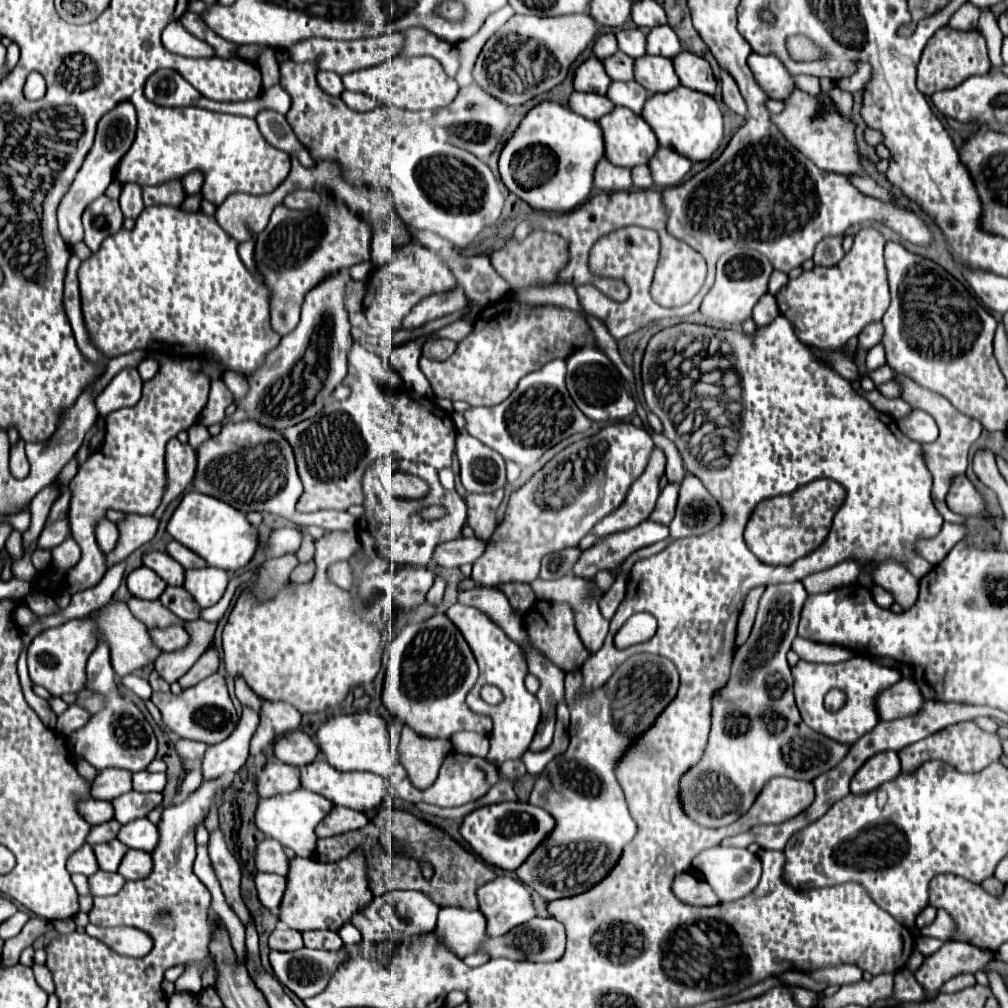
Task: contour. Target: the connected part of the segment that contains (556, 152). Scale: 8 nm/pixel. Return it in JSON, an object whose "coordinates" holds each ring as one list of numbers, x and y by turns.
{"coordinates":[[542,101,532,107,512,137,506,141,498,171,502,183,532,209,544,213,568,213,582,205,594,179,594,167,604,157,602,129,596,121,584,119,554,101]]}

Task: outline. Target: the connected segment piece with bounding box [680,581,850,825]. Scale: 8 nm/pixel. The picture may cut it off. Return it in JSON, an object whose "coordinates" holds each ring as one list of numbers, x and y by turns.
{"coordinates":[[798,581,766,587,760,599,752,633,734,655,730,679,722,689,718,689,718,693,714,693,714,721,710,727,706,753,702,755,702,761,698,761,698,765,694,765,694,769,690,769,690,773,686,773,686,777,680,781,682,809,686,809,686,815,690,815,692,821,698,821,698,825,730,825,740,815,744,815,744,809,750,809,768,779,784,775,792,779,812,781,820,773,836,767,850,749,850,745,838,745,838,741,830,741,830,737,814,733,814,729,810,729,802,721,794,703,792,675,786,653,792,645,792,639,796,637,802,601,806,601,806,597,806,589]]}

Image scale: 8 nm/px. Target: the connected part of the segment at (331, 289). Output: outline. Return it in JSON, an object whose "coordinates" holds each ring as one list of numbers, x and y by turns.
{"coordinates":[[342,269,314,287,304,299,298,327,284,335,278,347,266,355,266,365,262,365,254,377,246,377,246,381,250,381,250,393,236,405,250,421,284,431,286,427,320,413,326,397,342,383,346,377,346,355,352,343,348,311,344,307,348,279,348,269]]}

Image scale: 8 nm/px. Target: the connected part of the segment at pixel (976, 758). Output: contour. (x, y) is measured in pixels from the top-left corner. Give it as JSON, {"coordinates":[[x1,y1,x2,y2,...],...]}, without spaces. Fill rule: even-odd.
{"coordinates":[[962,721,962,723,948,725,946,729,922,739,922,741,916,741,914,745,902,749,898,755,902,759,902,771,908,771,908,773,912,773,918,765,922,765,924,761,930,761,930,759,944,761,962,773,972,773,972,771,982,771,990,763,998,761,998,757,1002,755,1002,743,996,733,988,733,988,731,980,729,974,721]]}

